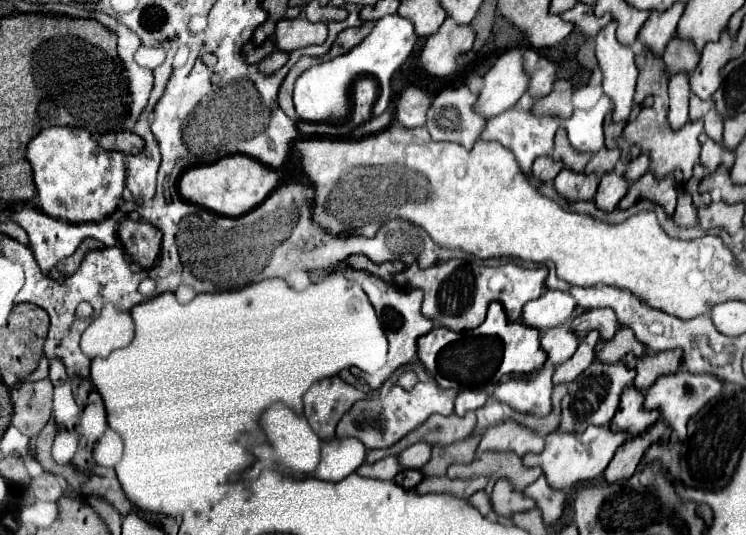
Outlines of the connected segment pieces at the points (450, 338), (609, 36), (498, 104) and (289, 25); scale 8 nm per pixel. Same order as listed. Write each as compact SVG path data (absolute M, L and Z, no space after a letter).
M494 301L486 321L472 331L454 333L438 327L418 339L418 357L426 371L442 389L484 389L488 383L498 383L506 375L530 373L546 363L546 353L540 347L540 331L520 321L508 321L504 307Z
M610 21L596 35L596 57L604 73L604 93L614 105L614 121L626 121L634 101L638 67L630 45L616 39L616 21Z
M524 47L510 49L484 75L484 87L476 101L476 111L486 119L500 115L528 91L530 73L524 67Z
M284 19L276 25L276 47L280 51L294 51L308 45L322 45L328 37L326 23L310 23L308 19Z

